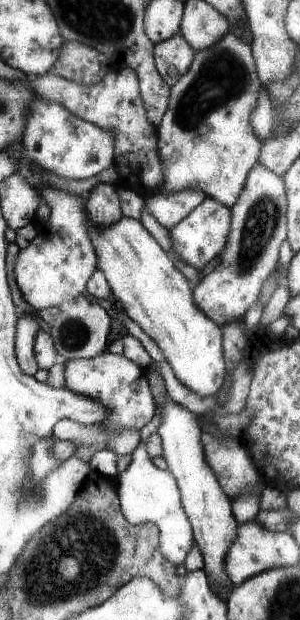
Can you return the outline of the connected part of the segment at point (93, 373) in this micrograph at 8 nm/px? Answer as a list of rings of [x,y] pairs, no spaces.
[[[104,351],[104,355],[96,355],[94,359],[74,359],[66,361],[64,371],[66,389],[88,395],[96,401],[102,401],[110,407],[110,415],[104,419],[112,429],[142,429],[156,413],[156,401],[148,389],[146,371],[124,355],[114,355]]]

